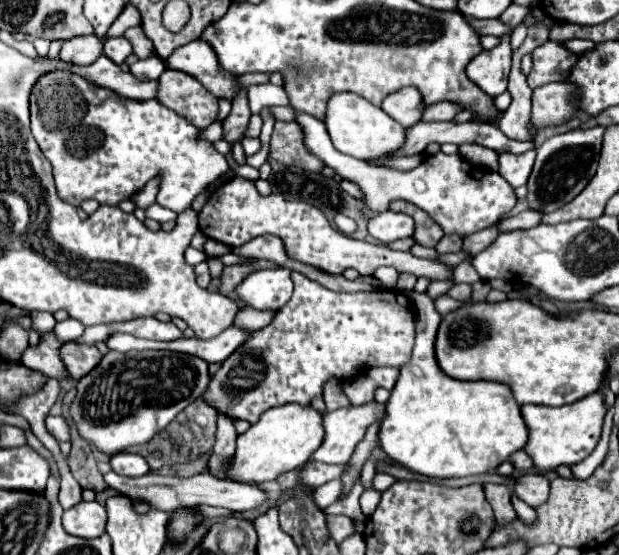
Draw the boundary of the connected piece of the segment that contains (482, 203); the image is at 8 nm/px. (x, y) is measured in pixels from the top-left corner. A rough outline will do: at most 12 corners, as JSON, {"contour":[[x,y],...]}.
{"contour":[[298,112],[306,148],[356,182],[366,206],[420,206],[446,234],[492,226],[516,204],[498,172],[438,152],[398,172],[340,154]]}

